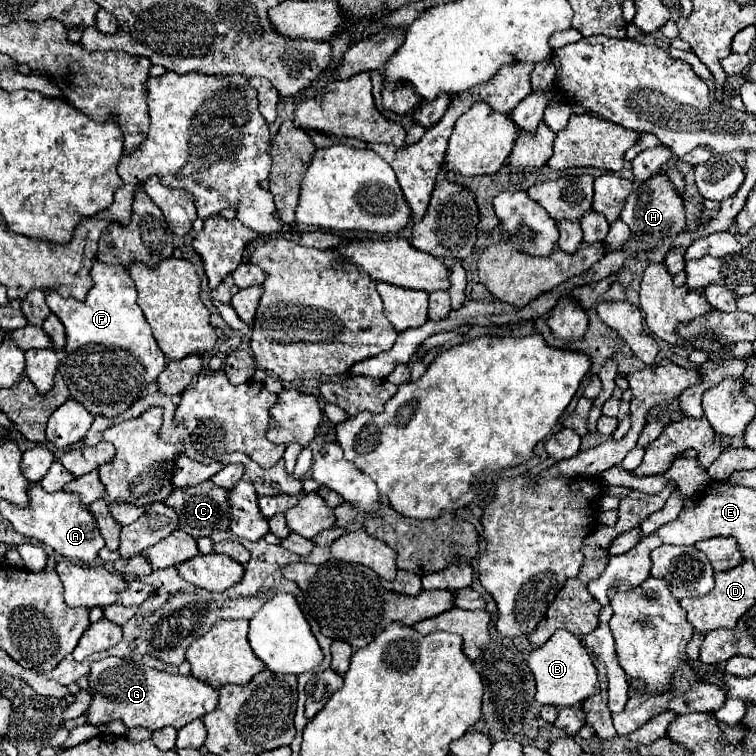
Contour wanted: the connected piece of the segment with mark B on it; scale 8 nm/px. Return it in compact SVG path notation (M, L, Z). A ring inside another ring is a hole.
M557 630L543 646L533 648L533 652L527 654L527 666L531 668L535 678L535 686L537 686L535 700L539 704L565 708L583 702L599 692L597 670L593 666L589 652L583 648L581 640L567 630Z

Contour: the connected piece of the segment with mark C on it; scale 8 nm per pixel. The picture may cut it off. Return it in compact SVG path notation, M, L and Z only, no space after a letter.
M211 480L193 488L175 488L165 504L179 516L179 530L193 538L209 536L215 530L227 530L229 504L227 490L215 486Z

